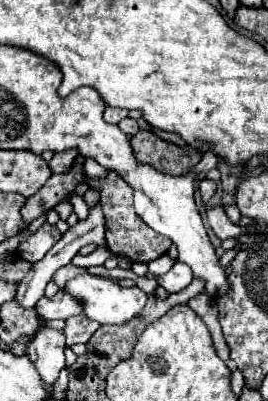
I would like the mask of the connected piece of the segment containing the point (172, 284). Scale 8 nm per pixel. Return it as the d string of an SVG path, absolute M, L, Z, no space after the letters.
M176 261L174 267L172 267L166 275L162 275L162 277L158 279L158 285L164 287L168 293L174 293L174 291L178 293L178 291L182 291L184 287L188 287L192 279L194 279L194 275L192 275L190 267L184 265L184 263L180 263L180 261Z

